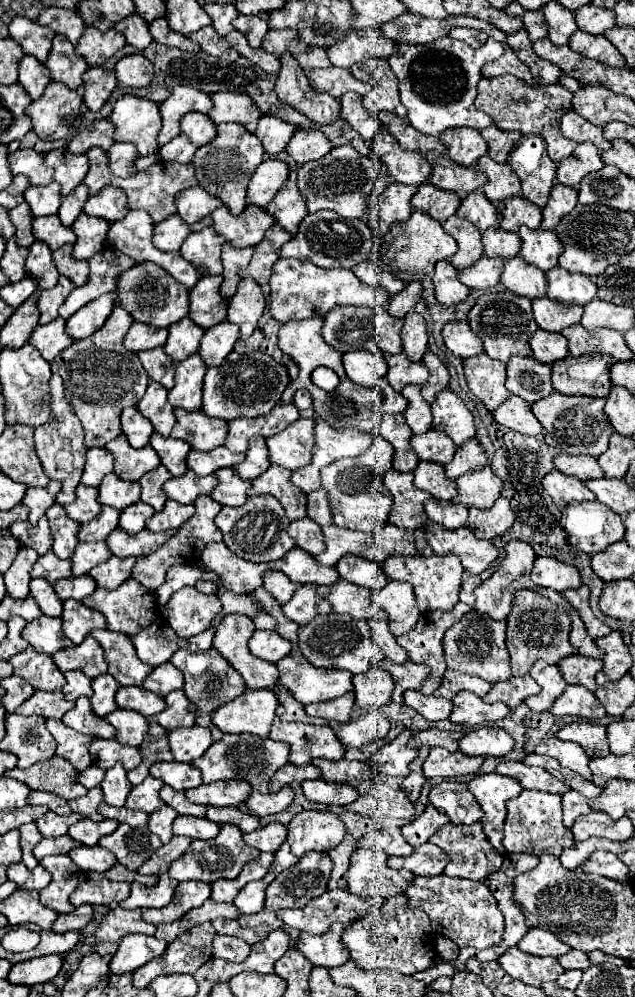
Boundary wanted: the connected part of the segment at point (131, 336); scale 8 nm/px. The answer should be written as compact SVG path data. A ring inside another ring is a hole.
M133 323L129 333L125 335L123 345L129 351L143 351L151 347L161 347L167 341L167 329L155 329L153 325Z

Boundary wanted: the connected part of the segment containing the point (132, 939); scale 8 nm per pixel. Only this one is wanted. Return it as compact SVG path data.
M127 935L119 943L119 951L113 955L109 969L111 973L133 973L151 959L157 959L165 951L167 943L149 935Z

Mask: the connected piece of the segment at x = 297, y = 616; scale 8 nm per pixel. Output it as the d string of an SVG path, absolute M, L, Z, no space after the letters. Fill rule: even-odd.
M309 583L299 587L293 597L283 605L283 615L297 625L307 625L317 615L329 615L331 605L317 595L317 585Z

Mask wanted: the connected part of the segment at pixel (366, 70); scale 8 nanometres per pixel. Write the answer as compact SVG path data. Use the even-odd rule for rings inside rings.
M371 59L371 61L365 61L363 65L357 65L355 69L351 69L351 73L365 81L365 83L371 83L371 93L363 99L365 107L371 111L371 113L377 113L377 111L393 111L401 117L407 115L405 107L401 105L401 99L399 99L399 79L395 77L395 73L391 71L387 59Z

